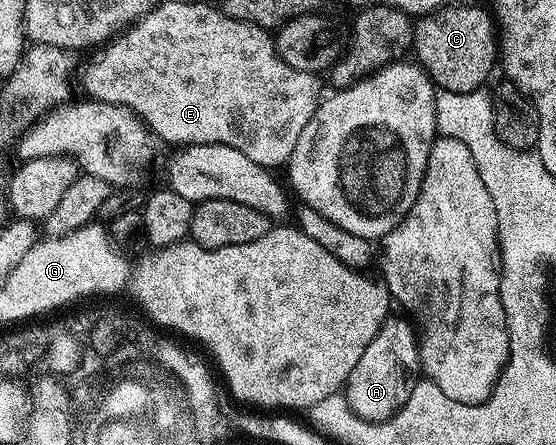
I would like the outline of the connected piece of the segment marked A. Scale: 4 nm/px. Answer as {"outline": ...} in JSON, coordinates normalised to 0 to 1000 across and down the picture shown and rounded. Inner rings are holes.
{"outline":[[[694,715],[671,771],[653,784],[646,820],[631,829],[628,854],[617,872],[628,921],[646,939],[669,951],[687,951],[691,942],[701,942],[721,908],[732,901],[732,892],[739,892],[743,863],[752,858],[759,840],[757,782],[746,760],[745,728],[734,715],[707,715]],[[714,771],[721,771],[721,789],[714,782]]]}

